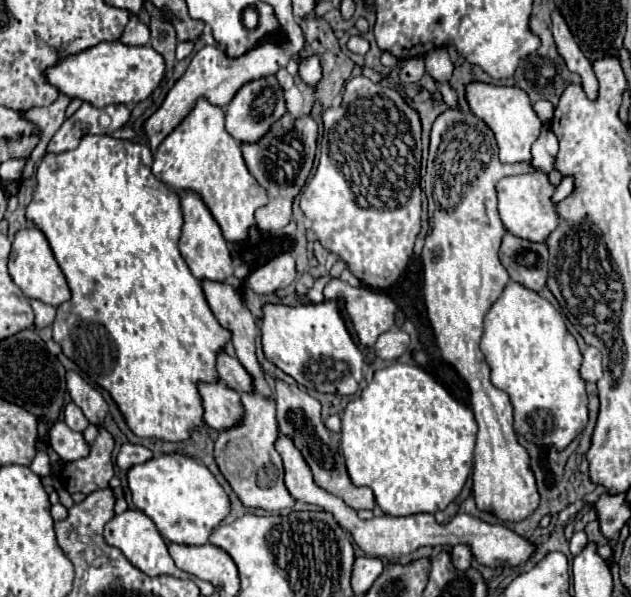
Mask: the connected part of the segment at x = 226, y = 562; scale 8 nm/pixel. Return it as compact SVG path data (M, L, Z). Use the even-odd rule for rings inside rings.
M169 544L169 554L175 560L177 568L189 570L189 574L199 576L199 566L201 566L201 578L209 580L209 566L217 566L223 572L233 572L235 562L229 558L227 552L223 552L217 546L205 544L205 546L181 546L181 544Z

